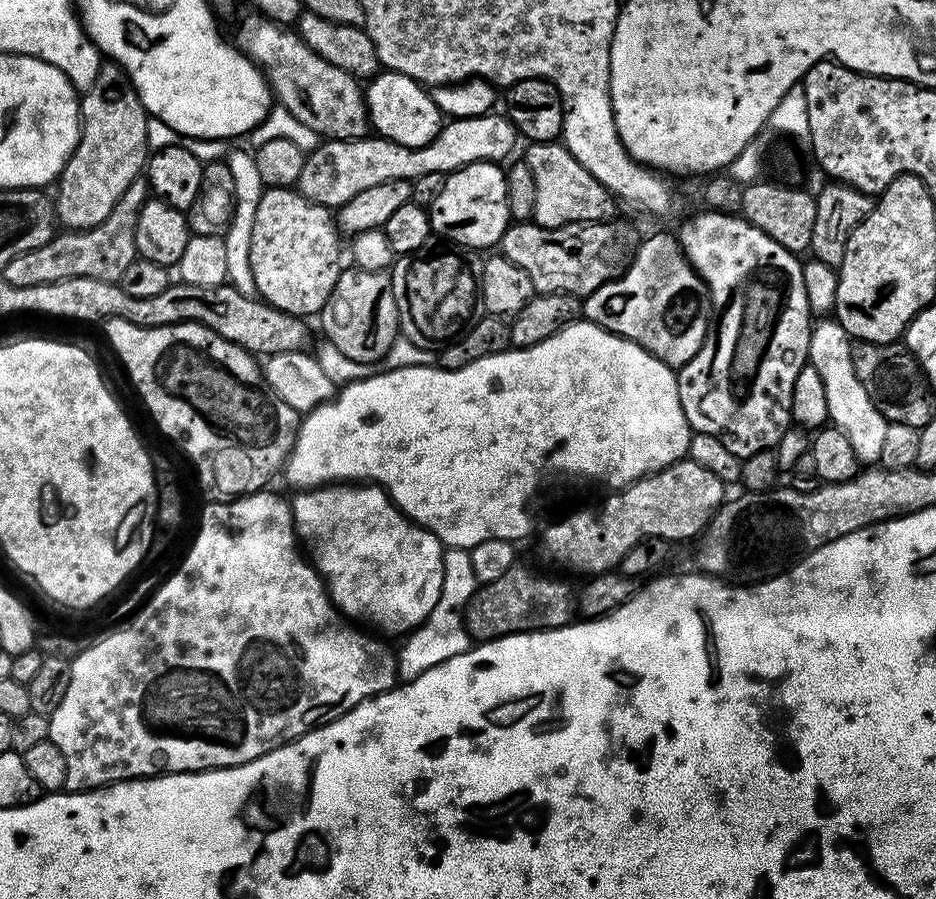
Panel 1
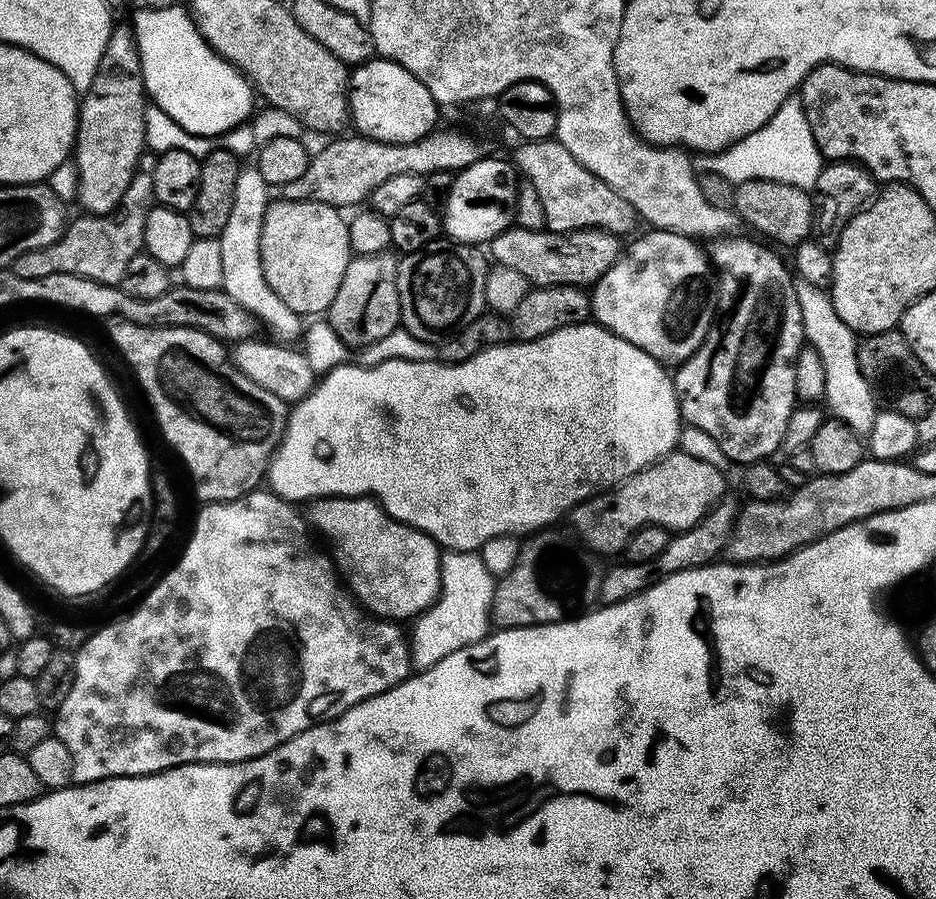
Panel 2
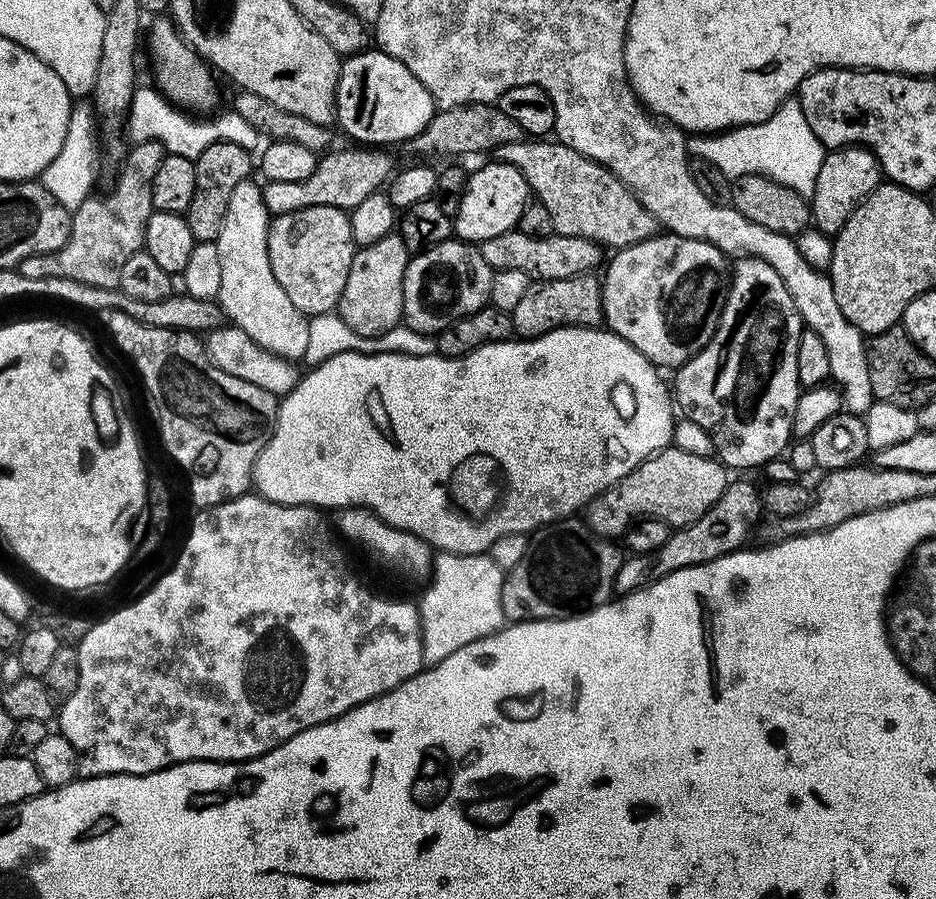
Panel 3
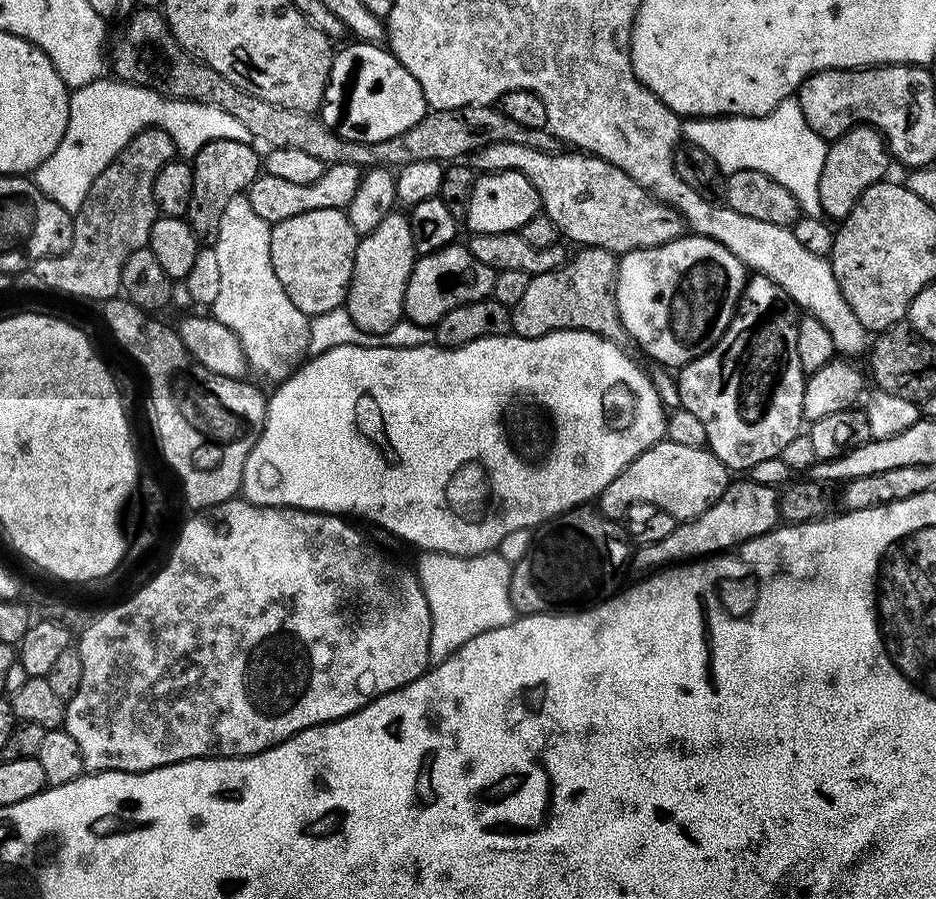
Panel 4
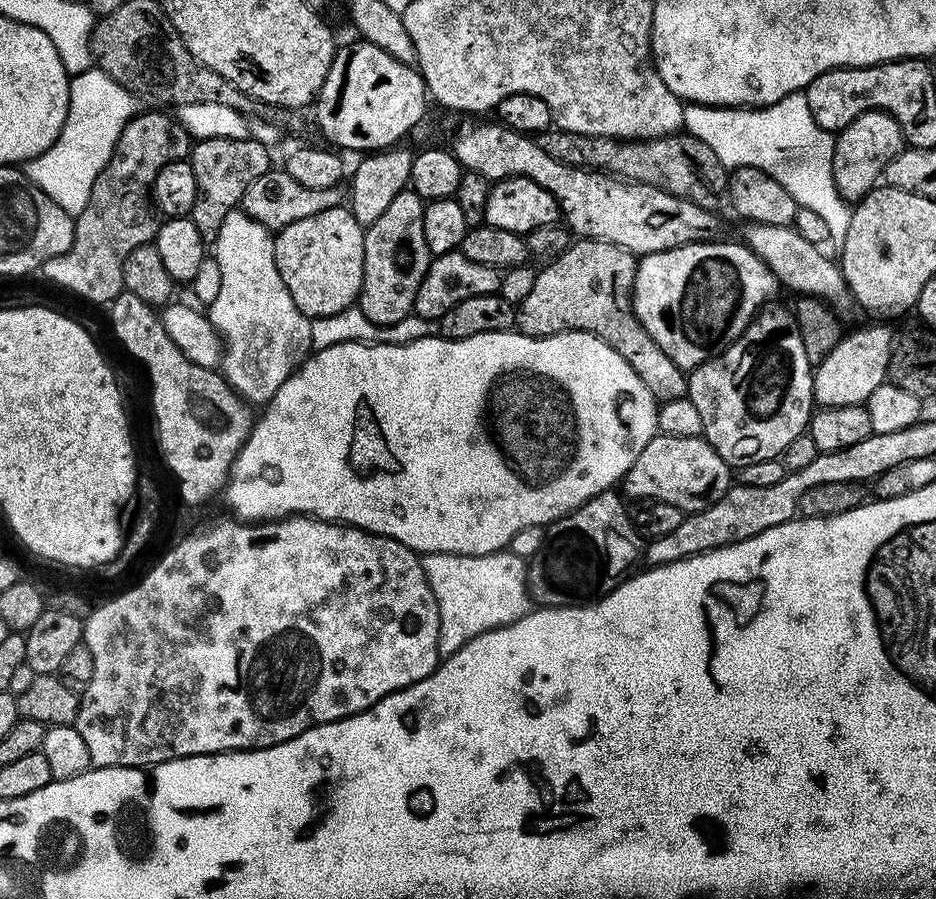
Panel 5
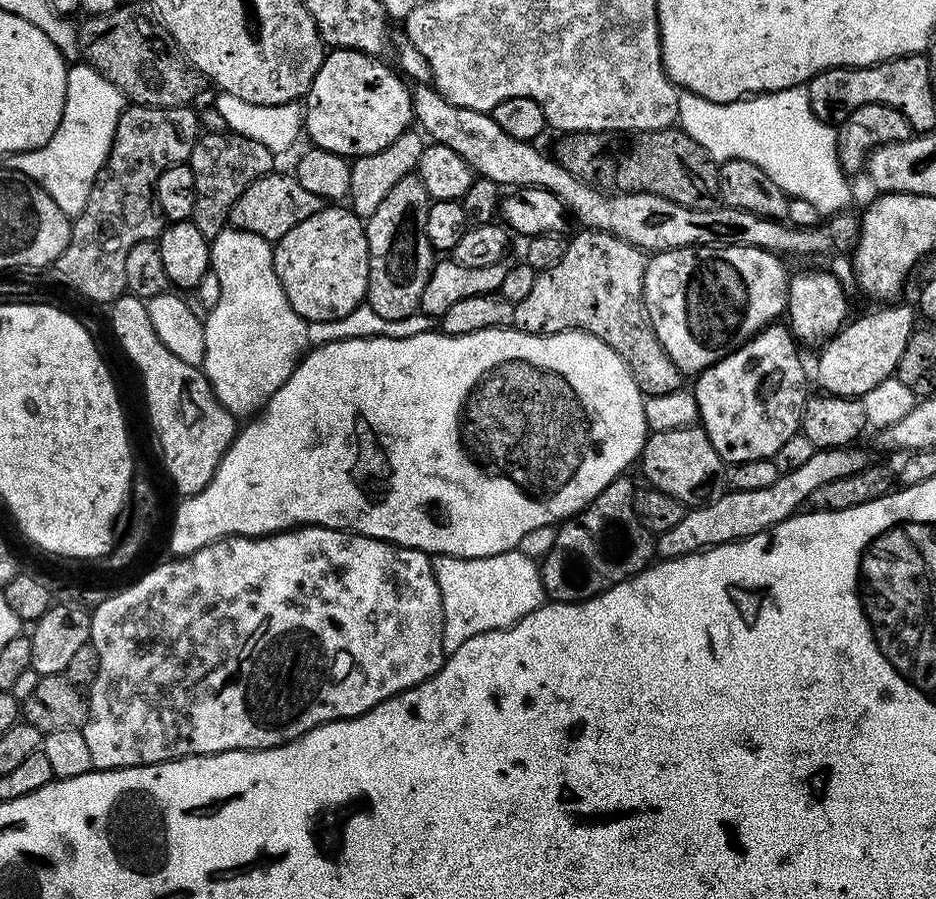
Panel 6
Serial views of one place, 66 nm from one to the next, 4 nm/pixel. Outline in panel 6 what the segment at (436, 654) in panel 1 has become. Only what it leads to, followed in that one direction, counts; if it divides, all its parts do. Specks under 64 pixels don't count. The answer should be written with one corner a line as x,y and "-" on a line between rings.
519,550
486,558
437,555
432,569
442,594
442,644
448,650
483,632
509,628
546,600
539,563

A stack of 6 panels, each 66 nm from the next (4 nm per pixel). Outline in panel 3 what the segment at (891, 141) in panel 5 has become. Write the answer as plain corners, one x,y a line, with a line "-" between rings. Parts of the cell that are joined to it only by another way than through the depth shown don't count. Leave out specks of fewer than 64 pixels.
849,146
829,151
822,162
822,170
818,170
818,182
810,197
814,228
825,236
835,237
881,176
880,164
869,148

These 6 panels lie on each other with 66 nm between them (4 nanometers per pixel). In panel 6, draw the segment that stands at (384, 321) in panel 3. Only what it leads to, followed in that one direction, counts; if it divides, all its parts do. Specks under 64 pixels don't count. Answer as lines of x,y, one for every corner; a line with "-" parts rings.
419,175
404,176
390,194
378,205
378,210
367,217
364,233
368,239
370,254
370,278
368,279
368,294
366,303
374,310
374,314
382,314
385,322
404,320
407,316
417,315
422,298
422,290
426,290
426,282
432,273
434,253
430,246
430,238
426,238
426,214
430,203
426,186

